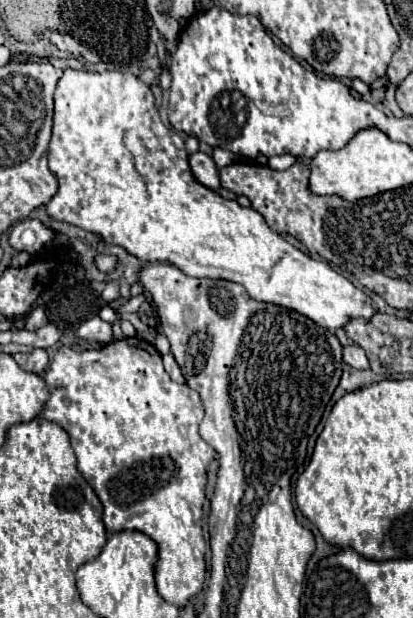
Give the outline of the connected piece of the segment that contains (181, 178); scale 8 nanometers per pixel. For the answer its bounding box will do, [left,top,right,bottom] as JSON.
[46,69,376,331]

